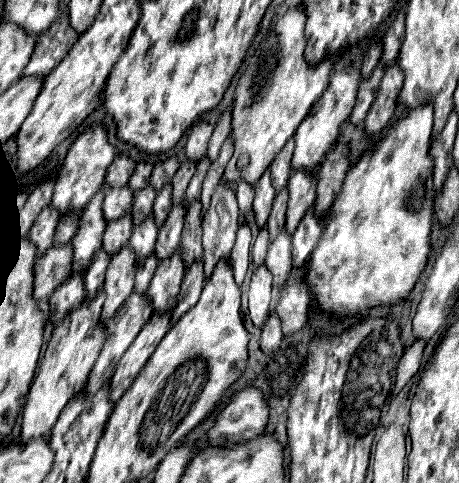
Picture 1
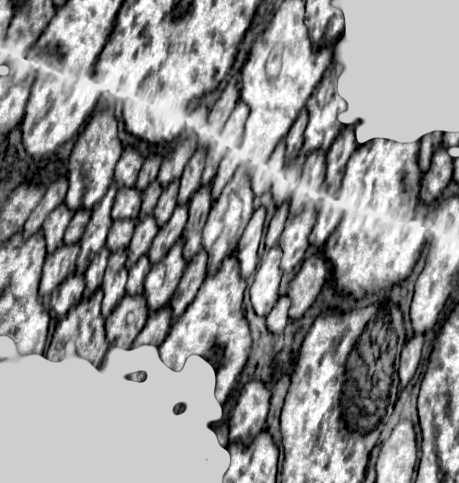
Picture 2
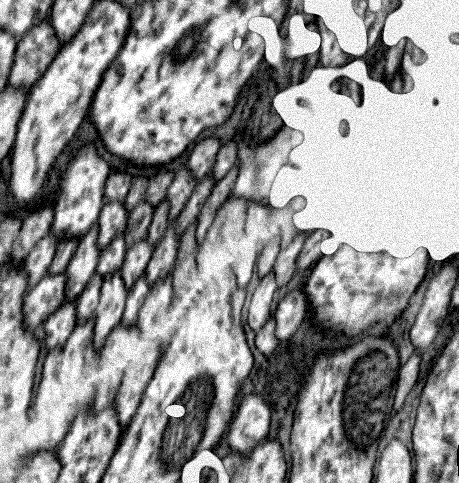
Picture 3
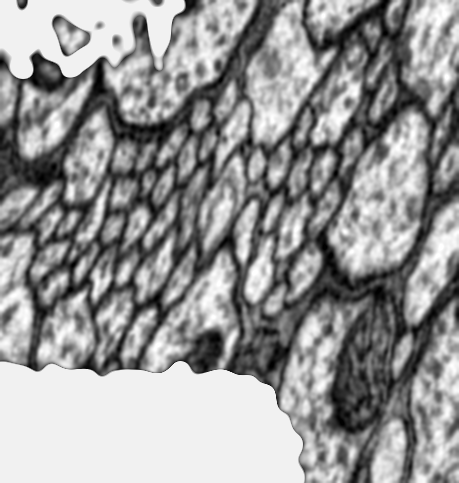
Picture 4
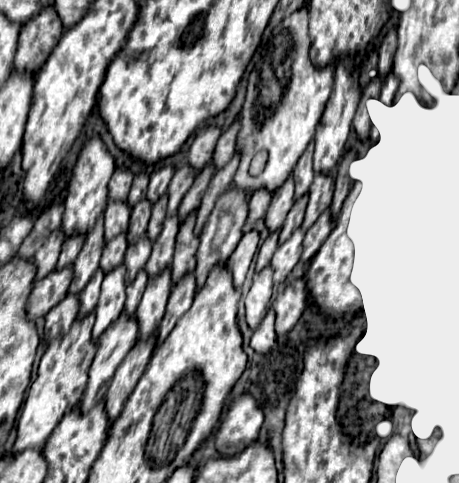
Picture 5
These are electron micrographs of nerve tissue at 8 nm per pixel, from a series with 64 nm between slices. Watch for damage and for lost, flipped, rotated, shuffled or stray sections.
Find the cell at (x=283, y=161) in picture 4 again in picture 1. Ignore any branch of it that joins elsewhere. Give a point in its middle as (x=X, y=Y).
(x=265, y=193)

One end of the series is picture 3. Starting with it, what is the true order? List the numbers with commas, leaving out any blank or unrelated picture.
3, 5, 1, 2, 4

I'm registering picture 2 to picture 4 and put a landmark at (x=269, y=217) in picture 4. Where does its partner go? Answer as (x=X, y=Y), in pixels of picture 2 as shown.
(x=273, y=222)

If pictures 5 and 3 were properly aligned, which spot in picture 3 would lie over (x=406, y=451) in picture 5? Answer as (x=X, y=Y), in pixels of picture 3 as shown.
(x=403, y=451)

